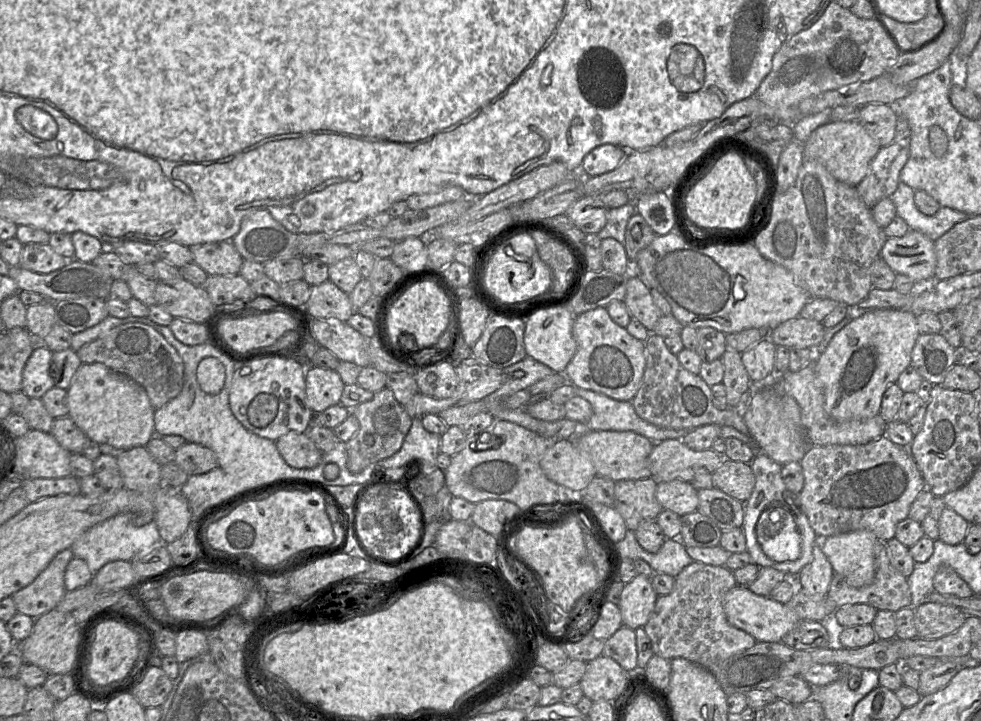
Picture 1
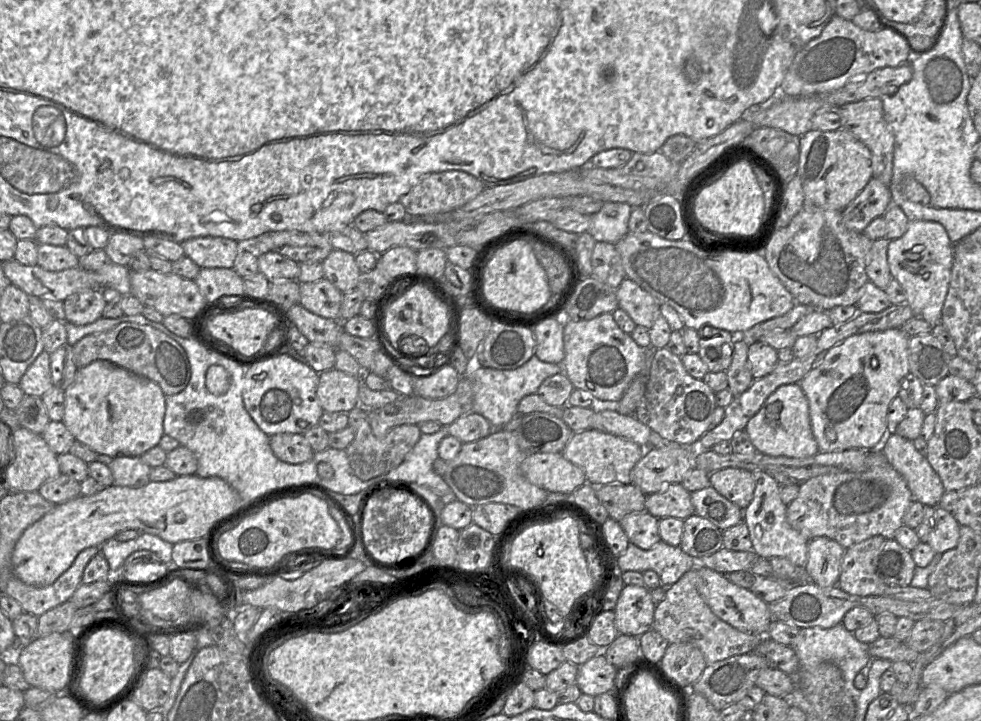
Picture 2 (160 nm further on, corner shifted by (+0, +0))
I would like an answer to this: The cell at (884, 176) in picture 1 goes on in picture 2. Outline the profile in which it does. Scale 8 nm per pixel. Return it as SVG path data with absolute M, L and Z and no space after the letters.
M874 177L871 178L858 196L842 211L845 227L862 233L872 220L883 216L891 201L889 186Z

